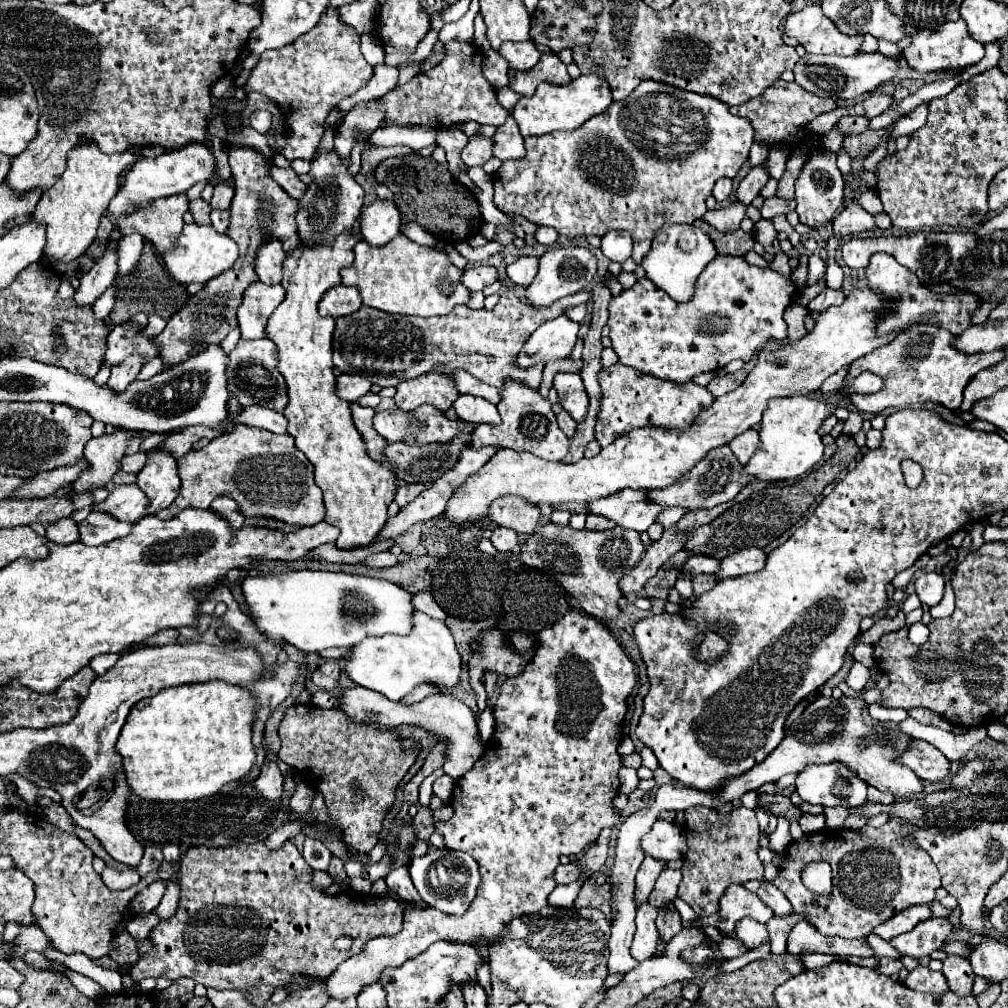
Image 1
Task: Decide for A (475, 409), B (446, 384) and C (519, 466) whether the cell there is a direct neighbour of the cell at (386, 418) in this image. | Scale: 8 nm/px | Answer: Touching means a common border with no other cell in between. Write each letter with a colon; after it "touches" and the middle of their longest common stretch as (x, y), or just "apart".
A: touches (467, 421)
B: touches (421, 405)
C: apart

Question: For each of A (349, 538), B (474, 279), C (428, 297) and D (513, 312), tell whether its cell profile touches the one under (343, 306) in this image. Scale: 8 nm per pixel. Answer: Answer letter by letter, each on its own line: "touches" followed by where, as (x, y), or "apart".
A: touches (321, 299)
B: apart
C: touches (357, 291)
D: touches (349, 315)

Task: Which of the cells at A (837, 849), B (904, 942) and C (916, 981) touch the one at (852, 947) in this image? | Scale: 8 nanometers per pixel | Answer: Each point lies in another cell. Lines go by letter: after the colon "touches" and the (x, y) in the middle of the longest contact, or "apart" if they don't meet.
A: touches (833, 935)
B: apart
C: apart

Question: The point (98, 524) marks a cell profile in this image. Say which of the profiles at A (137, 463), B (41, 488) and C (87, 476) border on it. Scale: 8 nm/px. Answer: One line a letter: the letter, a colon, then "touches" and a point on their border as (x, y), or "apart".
A: apart
B: apart
C: apart

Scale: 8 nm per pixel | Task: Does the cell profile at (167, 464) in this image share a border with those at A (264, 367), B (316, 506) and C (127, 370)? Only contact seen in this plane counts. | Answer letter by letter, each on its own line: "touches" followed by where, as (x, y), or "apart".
A: apart
B: touches (178, 491)
C: apart

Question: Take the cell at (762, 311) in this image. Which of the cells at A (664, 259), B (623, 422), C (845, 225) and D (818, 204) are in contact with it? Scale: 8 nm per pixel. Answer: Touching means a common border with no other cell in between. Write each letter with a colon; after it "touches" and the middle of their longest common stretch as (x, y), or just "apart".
A: touches (692, 289)
B: touches (653, 376)
C: apart
D: apart

